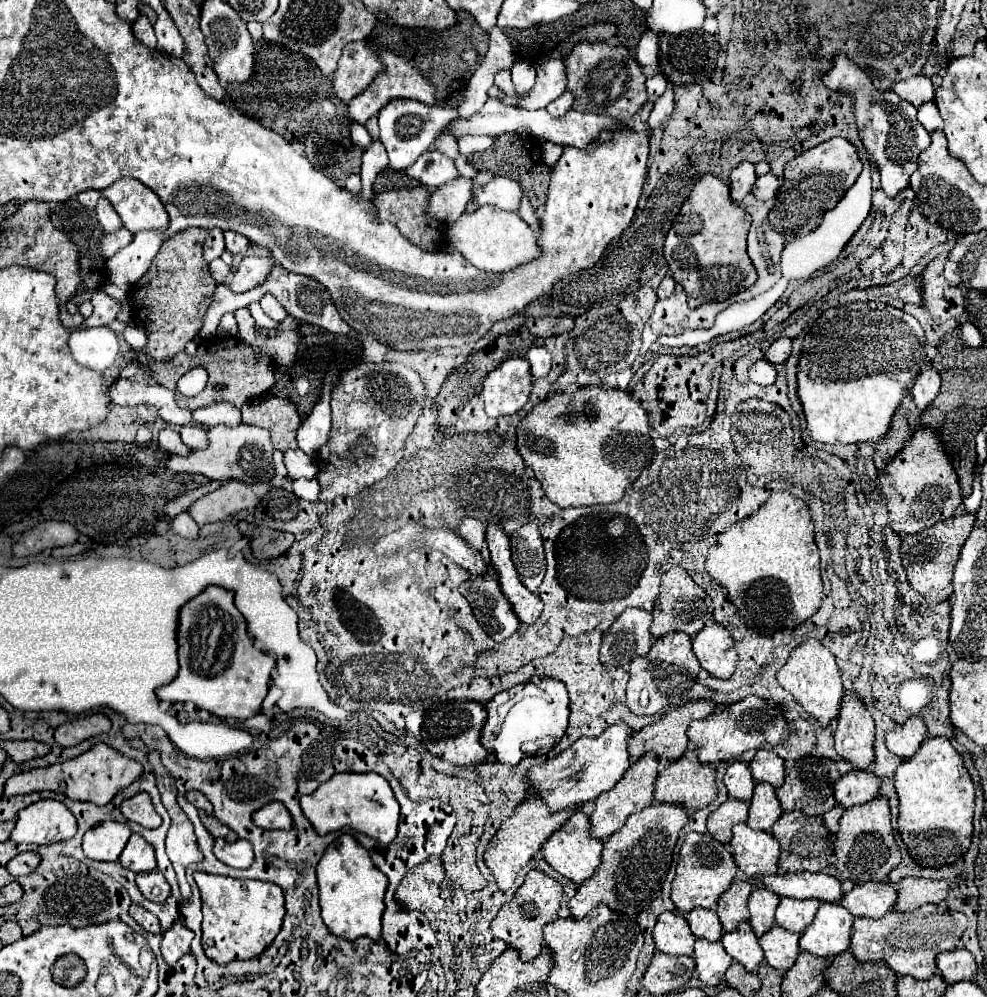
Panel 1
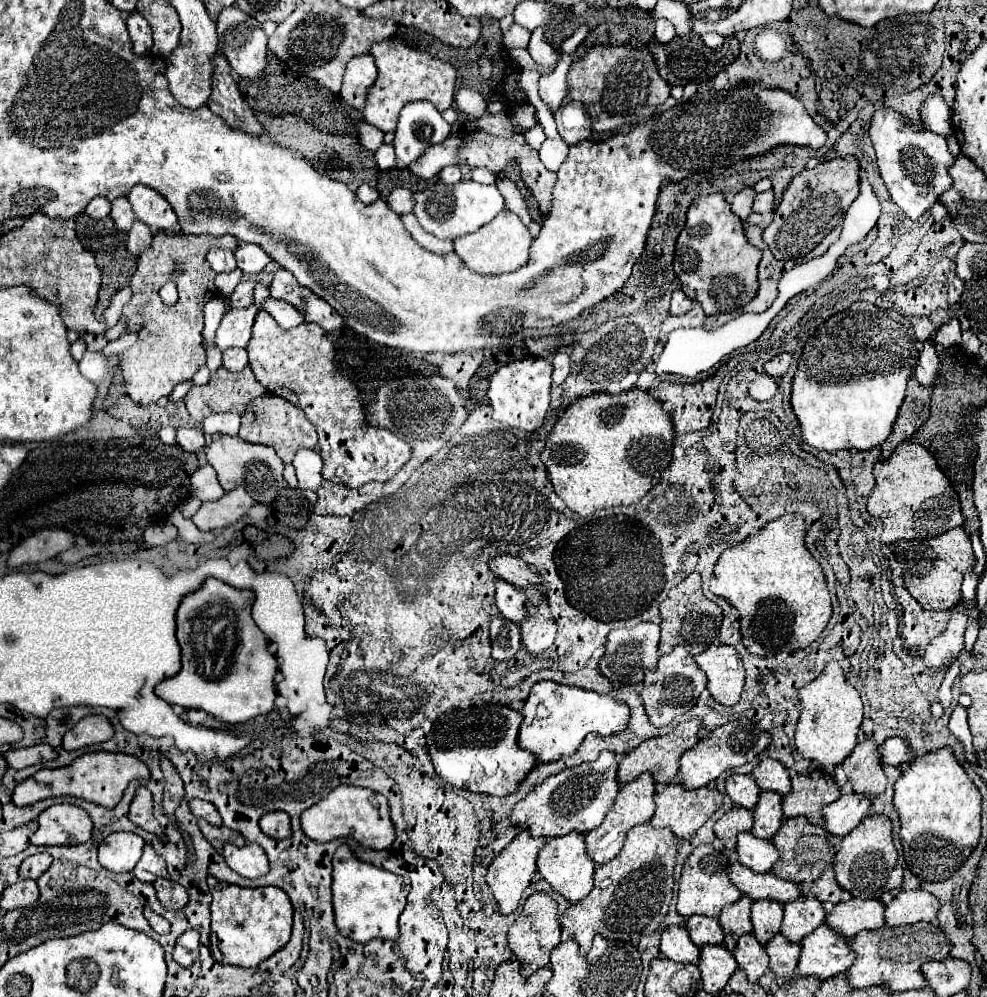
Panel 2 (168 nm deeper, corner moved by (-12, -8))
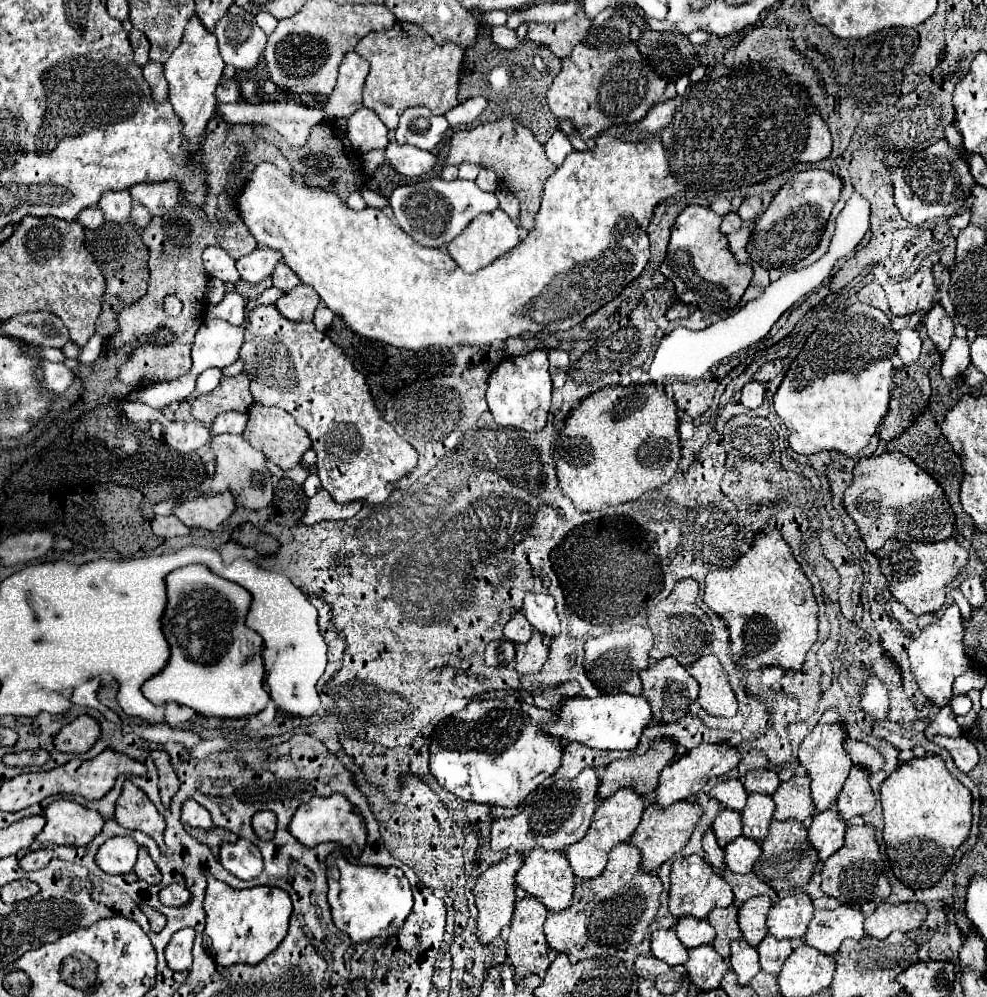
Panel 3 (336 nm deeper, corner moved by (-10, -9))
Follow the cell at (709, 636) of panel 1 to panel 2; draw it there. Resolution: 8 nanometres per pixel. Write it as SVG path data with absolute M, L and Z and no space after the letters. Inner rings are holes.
M719 644L709 646L695 660L707 674L707 688L711 696L725 706L737 704L745 686L745 668L739 652L729 644Z

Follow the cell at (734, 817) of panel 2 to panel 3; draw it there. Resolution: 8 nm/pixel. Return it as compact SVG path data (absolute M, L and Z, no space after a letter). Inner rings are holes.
M721 807L711 827L717 835L719 847L725 847L727 843L731 843L733 839L737 839L741 835L741 815L733 809Z

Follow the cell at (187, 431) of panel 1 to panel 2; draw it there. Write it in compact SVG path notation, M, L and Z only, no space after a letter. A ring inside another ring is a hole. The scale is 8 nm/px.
M181 426L181 428L177 428L177 444L185 452L199 452L205 448L205 436L203 436L201 428Z

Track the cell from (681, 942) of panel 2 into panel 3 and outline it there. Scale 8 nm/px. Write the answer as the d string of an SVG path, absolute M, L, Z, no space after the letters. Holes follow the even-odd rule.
M659 929L651 933L651 955L665 961L667 965L683 965L689 957L687 947L681 945L671 929Z

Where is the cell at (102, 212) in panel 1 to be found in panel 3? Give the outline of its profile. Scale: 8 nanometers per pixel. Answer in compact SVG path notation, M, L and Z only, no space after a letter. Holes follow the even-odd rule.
M111 191L99 199L99 209L105 215L105 221L121 223L129 219L131 213L131 195L129 191Z

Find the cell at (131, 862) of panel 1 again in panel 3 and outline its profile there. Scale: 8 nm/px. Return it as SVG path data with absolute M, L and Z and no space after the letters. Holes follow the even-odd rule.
M141 847L139 849L139 855L137 855L137 863L135 863L135 869L137 877L141 877L143 881L147 881L149 885L159 885L161 883L161 873L157 869L157 865L151 861L149 853L147 853L147 847Z

